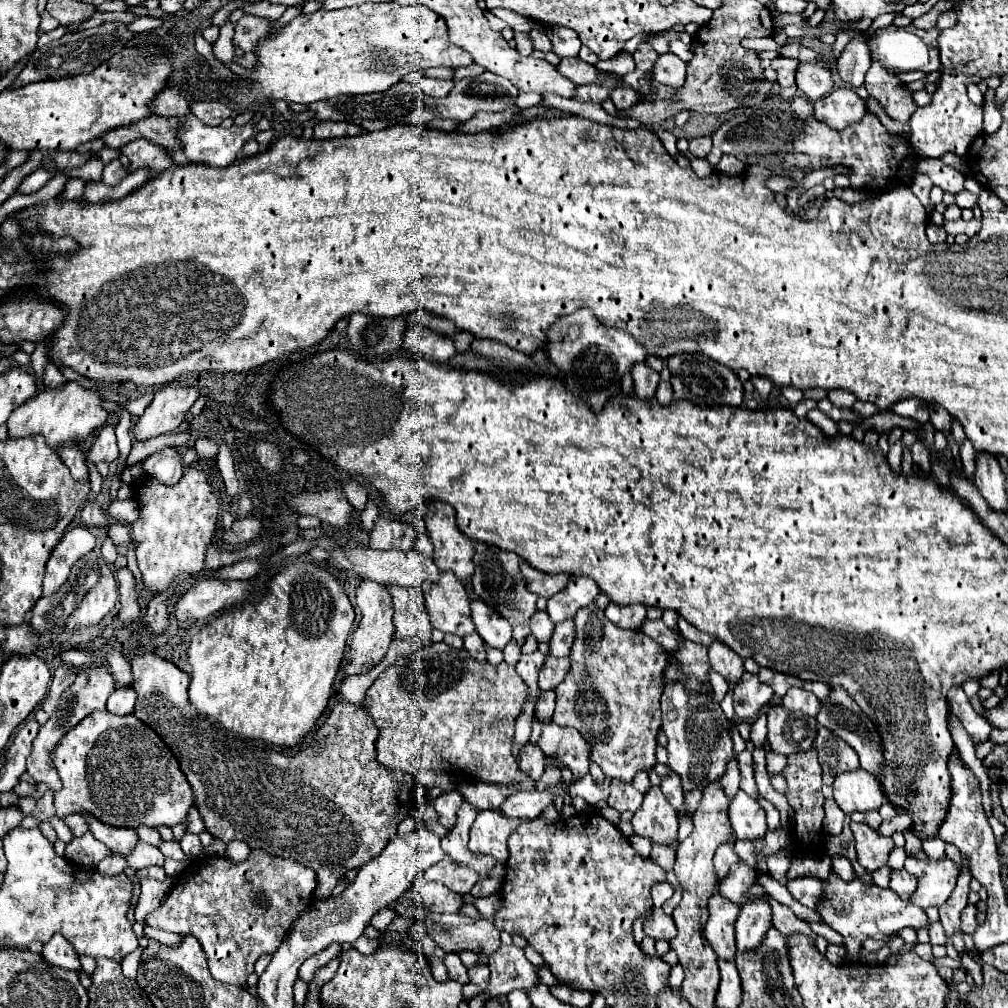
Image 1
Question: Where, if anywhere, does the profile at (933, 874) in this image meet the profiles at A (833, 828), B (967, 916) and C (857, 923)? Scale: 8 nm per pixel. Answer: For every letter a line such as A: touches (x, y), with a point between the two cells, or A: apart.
A: apart
B: apart
C: touches (915, 904)

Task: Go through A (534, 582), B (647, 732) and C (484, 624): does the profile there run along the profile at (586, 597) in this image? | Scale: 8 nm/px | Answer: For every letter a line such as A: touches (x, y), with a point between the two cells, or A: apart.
A: touches (560, 590)
B: touches (580, 608)
C: apart

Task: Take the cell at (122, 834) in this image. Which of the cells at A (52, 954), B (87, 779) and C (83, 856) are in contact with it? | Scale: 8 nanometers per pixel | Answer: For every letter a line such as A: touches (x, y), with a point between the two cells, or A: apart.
A: apart
B: touches (105, 822)
C: touches (101, 841)

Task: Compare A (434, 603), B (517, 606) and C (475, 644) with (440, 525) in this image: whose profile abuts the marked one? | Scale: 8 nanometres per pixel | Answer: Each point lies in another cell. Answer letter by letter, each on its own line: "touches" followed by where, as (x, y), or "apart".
A: touches (455, 576)
B: touches (473, 562)
C: apart

